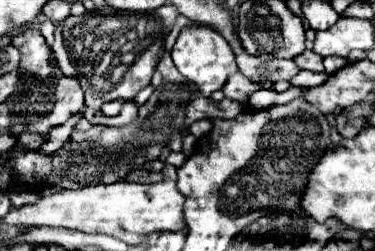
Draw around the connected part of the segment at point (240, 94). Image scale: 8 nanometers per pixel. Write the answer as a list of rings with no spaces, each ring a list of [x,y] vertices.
[[[235,73],[233,77],[229,77],[229,81],[223,87],[225,97],[229,99],[237,99],[237,101],[247,101],[247,77],[243,73]]]

